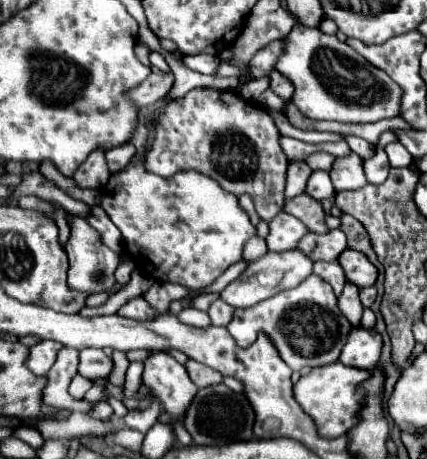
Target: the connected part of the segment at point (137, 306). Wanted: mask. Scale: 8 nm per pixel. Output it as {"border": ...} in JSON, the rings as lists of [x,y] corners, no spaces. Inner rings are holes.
{"border":[[[134,297],[118,309],[118,315],[126,317],[126,319],[134,319],[134,321],[144,321],[144,319],[156,319],[158,311],[146,299]]]}

